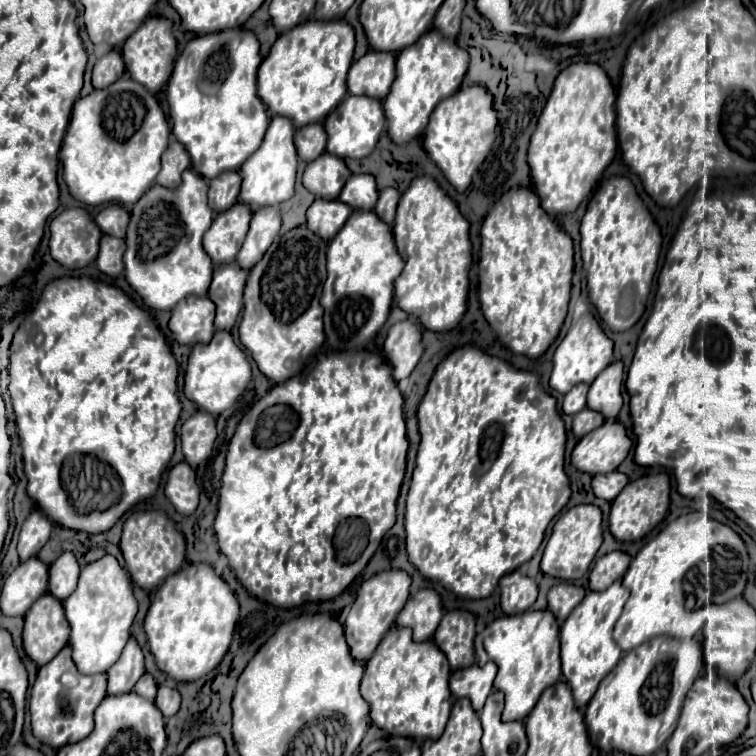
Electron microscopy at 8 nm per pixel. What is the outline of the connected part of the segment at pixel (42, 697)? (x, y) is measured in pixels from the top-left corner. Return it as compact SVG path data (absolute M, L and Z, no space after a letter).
M66 646L52 662L38 670L36 682L30 694L30 718L32 732L50 748L58 750L66 744L74 744L84 740L94 728L94 710L106 698L106 676L92 674L84 676L76 670L72 660L72 648Z

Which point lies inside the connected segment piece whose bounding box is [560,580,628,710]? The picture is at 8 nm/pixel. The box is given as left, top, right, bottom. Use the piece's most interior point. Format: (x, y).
(588, 652)

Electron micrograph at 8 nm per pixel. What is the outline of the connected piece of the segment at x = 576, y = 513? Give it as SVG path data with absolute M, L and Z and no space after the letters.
M592 504L574 506L556 520L556 524L552 528L552 536L544 548L540 568L544 574L548 574L552 578L580 580L590 570L590 564L592 564L600 544L602 544L602 512L600 512L600 508L592 506Z

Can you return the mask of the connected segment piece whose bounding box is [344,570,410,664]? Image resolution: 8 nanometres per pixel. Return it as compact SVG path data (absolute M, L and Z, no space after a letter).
M404 570L380 572L360 586L360 592L356 596L356 602L350 610L350 614L346 618L346 626L344 626L350 654L356 662L366 664L366 660L374 654L374 650L380 644L380 640L384 638L384 634L394 626L394 620L400 614L400 610L404 608L408 594L410 594L410 576Z

